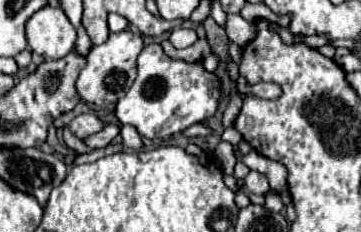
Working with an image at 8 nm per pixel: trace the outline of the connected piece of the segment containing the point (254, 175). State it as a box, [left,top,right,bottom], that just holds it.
[243,171,269,195]

